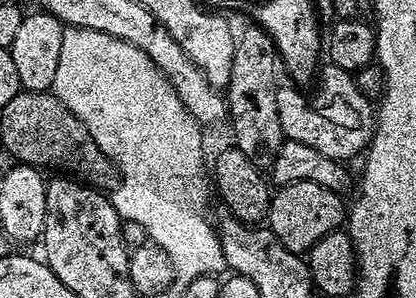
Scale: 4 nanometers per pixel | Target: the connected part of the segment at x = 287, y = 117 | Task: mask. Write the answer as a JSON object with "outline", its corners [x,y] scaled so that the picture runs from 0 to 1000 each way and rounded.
{"outline":[[[791,211],[779,221],[760,275],[762,302],[755,305],[745,339],[724,315],[731,309],[721,295],[668,295],[671,399],[688,463],[738,480],[738,493],[757,493],[767,520],[786,520],[822,547],[837,544],[837,527],[849,527],[856,513],[875,517],[901,443],[901,352],[877,329],[875,305],[858,289],[858,265],[832,232],[817,232]]]}

